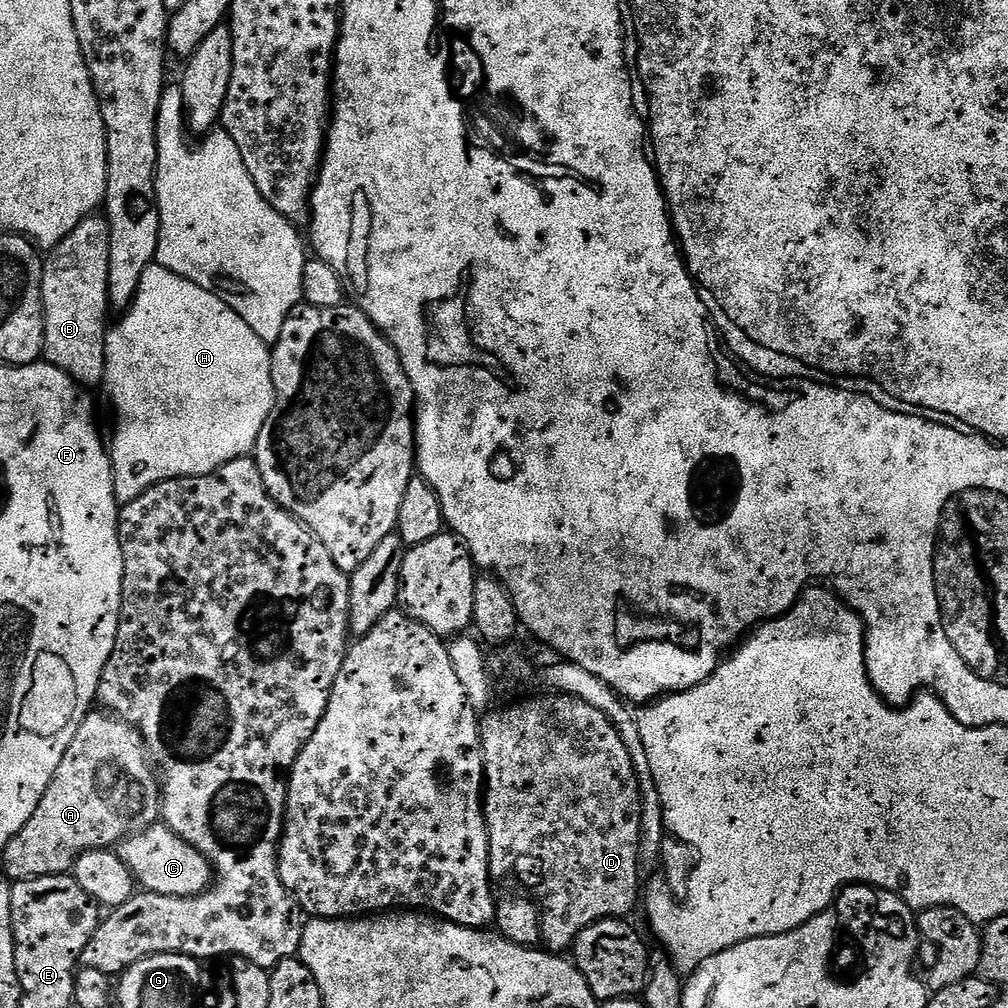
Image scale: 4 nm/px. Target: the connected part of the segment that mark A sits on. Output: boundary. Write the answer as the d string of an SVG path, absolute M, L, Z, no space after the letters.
M93 710L82 726L78 726L78 734L74 734L74 742L70 742L66 754L62 754L62 762L58 762L58 770L54 770L54 778L50 786L46 786L42 802L38 802L38 810L34 810L30 822L26 822L26 826L22 826L2 850L3 875L12 882L33 880L35 876L63 876L75 869L76 859L82 854L95 848L119 845L121 840L157 823L161 816L162 784L154 771L150 753L144 747L139 728L115 714Z

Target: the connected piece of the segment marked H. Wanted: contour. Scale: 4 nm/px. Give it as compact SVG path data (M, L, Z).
M158 263L152 265L146 270L144 282L142 285L142 298L136 299L131 308L119 317L117 324L113 323L109 327L104 337L104 349L106 350L106 370L104 371L103 391L108 391L108 396L112 399L112 408L116 411L116 437L110 440L110 455L112 457L112 472L116 474L116 499L120 502L127 502L138 498L146 490L150 490L150 486L154 486L158 482L166 482L170 478L182 478L183 476L201 476L202 474L210 474L214 470L218 470L226 462L237 460L239 456L251 453L258 442L258 434L262 434L262 426L266 426L266 422L272 413L272 407L276 401L276 391L274 390L274 382L272 381L272 353L269 345L262 342L262 338L258 338L258 334L254 334L254 330L250 330L250 326L246 326L246 322L234 309L226 302L222 302L222 298L218 298L214 292L210 290L202 290L202 286L198 286L194 282L190 282L186 278L182 278L178 274L174 274L170 270L166 270L166 266Z

